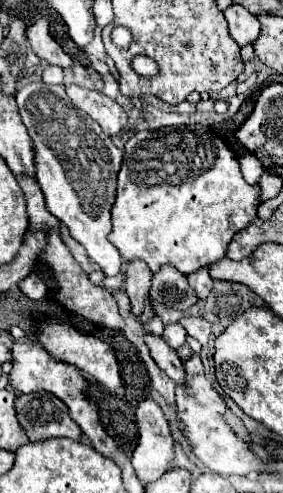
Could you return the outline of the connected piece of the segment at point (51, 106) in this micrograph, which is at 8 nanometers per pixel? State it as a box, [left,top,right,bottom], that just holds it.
[16,82,122,276]

